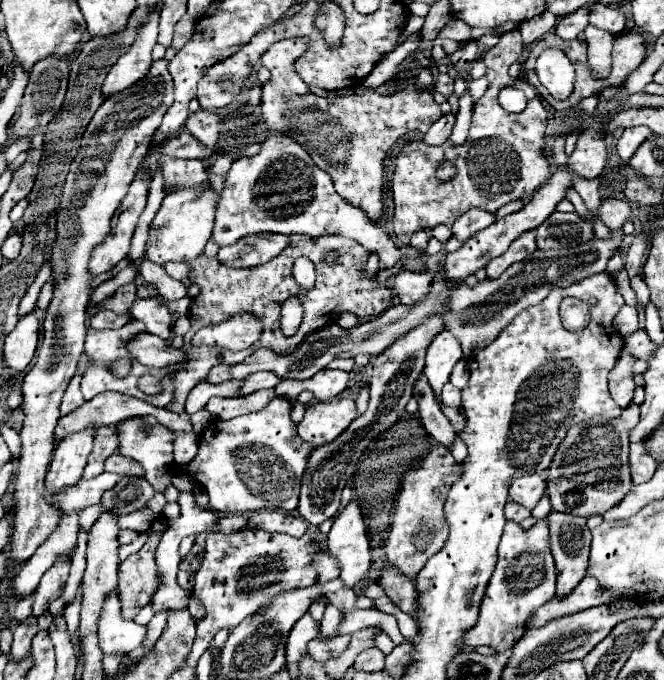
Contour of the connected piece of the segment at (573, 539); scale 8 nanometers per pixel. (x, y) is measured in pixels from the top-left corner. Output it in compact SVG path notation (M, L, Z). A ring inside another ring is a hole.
M551 510L545 518L549 526L549 546L557 566L557 594L567 596L567 592L571 592L571 588L575 588L575 584L579 584L579 580L585 576L587 560L589 560L591 530L585 526L585 518L579 518L573 514Z

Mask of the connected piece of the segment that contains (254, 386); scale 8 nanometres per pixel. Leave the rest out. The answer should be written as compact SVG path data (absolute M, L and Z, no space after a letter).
M255 372L255 374L249 374L245 378L245 384L243 384L243 390L241 390L241 396L247 396L255 390L261 390L261 388L275 388L283 378L279 378L277 374L273 372Z

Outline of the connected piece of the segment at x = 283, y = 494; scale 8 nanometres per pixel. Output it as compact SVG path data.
M269 410L251 412L233 420L211 422L199 440L197 456L185 466L173 470L187 474L199 482L209 494L209 508L223 514L251 512L261 508L297 508L299 480L307 464L307 452L313 444L297 438L291 420L271 420Z

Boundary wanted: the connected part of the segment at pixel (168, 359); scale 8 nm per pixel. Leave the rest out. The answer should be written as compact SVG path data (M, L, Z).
M139 332L131 340L125 342L127 352L141 362L143 366L171 366L187 360L187 356L181 350L171 348L171 344L159 336L153 336L149 332Z

